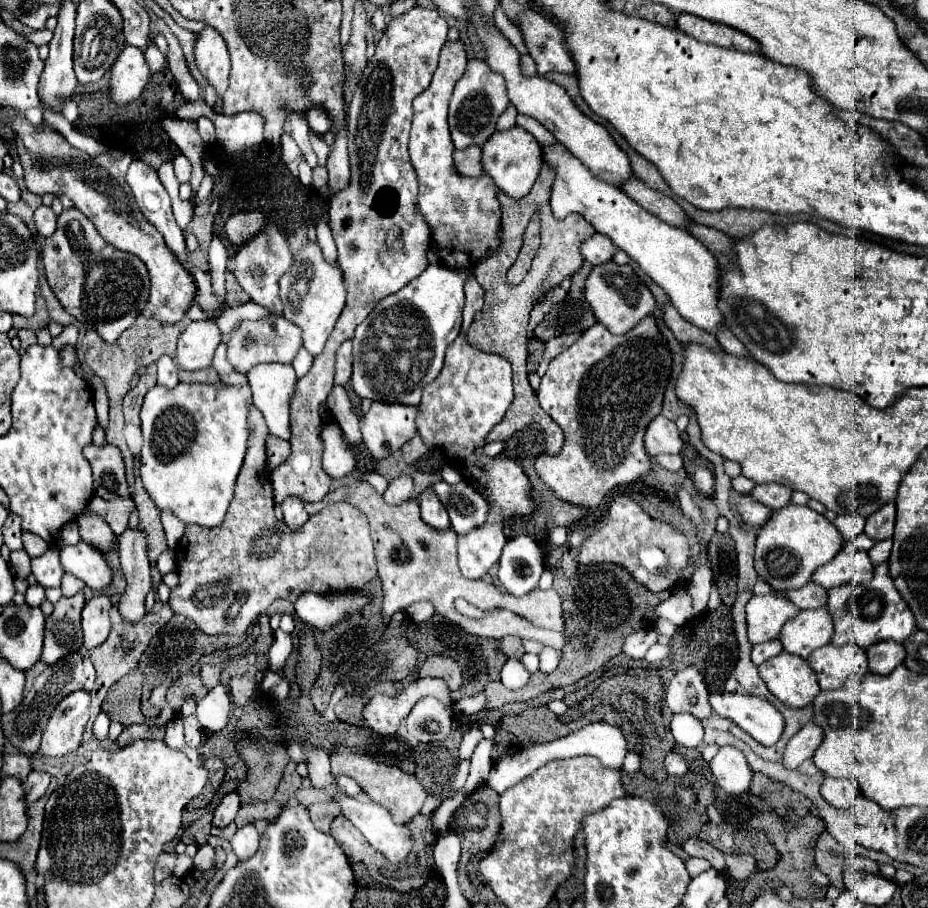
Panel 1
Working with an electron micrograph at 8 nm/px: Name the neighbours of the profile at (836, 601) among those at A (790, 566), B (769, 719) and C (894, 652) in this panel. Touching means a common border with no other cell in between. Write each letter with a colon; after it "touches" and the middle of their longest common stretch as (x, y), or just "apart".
A: apart
B: apart
C: touches (885, 640)

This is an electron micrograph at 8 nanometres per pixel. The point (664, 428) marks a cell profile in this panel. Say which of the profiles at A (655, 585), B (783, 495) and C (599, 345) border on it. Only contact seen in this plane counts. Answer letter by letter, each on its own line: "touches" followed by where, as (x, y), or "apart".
A: apart
B: apart
C: touches (644, 437)

